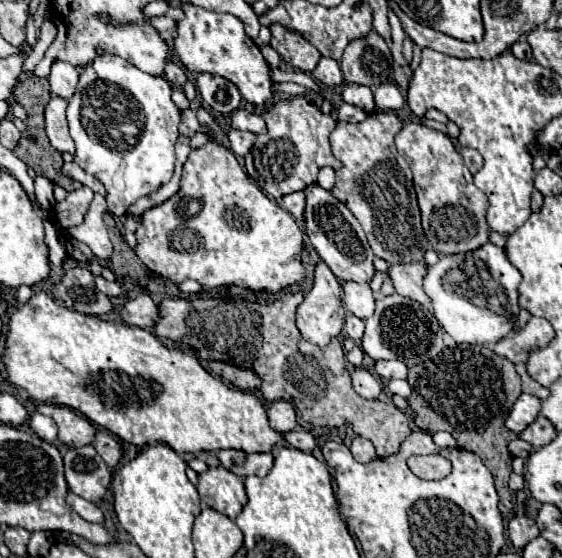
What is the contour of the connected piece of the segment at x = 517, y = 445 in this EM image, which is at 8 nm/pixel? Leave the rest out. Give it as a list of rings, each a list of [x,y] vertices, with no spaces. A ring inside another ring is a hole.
[[[513,440],[513,442],[509,442],[509,452],[511,452],[511,456],[519,456],[519,458],[527,458],[529,456],[529,452],[533,450],[533,446],[529,444],[529,442],[525,442],[525,440]]]

